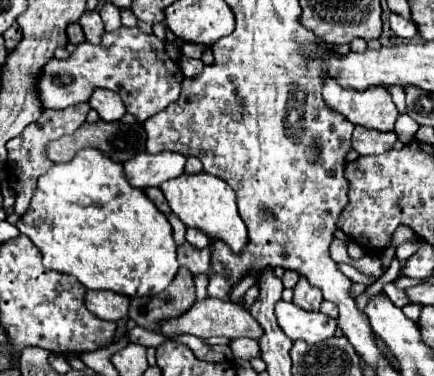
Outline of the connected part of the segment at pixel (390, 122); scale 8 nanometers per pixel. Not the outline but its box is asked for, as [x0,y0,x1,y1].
[323,79,399,131]

